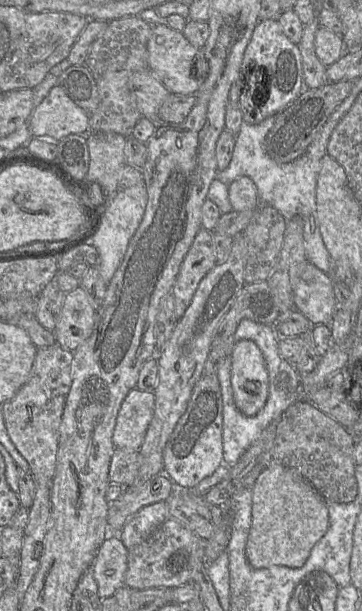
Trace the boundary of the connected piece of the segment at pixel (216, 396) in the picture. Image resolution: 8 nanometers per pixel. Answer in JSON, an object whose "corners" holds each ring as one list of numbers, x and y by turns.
{"corners":[[216,373,203,376,195,383,185,412,177,421,163,450,163,468,176,488,193,489,204,478,210,476,223,463,223,403,220,383]]}

